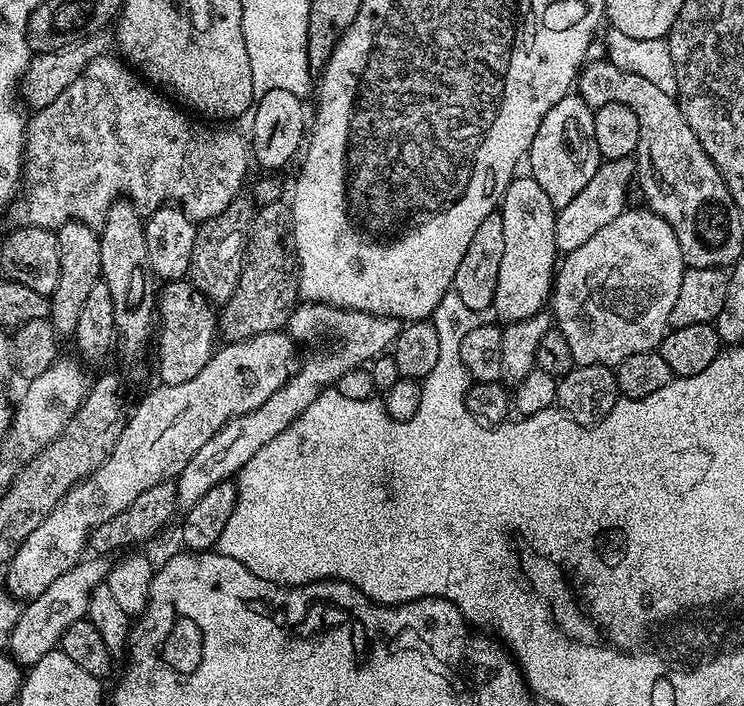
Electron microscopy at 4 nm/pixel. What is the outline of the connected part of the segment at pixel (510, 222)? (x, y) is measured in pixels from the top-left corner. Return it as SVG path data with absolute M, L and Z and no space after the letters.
M517 175L510 182L510 186L504 192L504 198L500 201L498 209L502 218L502 230L505 231L506 251L502 254L502 267L498 269L498 286L494 290L492 308L501 316L501 321L511 322L530 318L534 314L545 311L546 300L540 296L504 296L504 292L544 292L551 293L554 283L554 273L558 267L558 249L555 242L555 222L557 208L546 198L546 190L538 186L531 175Z

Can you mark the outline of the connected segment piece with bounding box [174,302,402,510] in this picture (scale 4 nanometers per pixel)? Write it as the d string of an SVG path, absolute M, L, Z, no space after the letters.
M297 303L292 309L292 317L288 319L286 331L293 341L305 340L312 347L308 357L299 361L283 388L270 394L262 406L235 416L229 424L223 424L214 438L210 438L210 442L206 442L206 446L202 446L202 450L198 450L198 454L186 462L174 481L177 505L184 510L193 508L198 498L214 490L218 482L235 477L246 466L246 462L250 462L250 458L254 458L254 454L258 454L258 450L270 442L270 438L278 438L278 434L290 427L303 414L306 406L320 397L321 392L331 389L347 372L385 355L396 343L401 327L401 321L392 316L375 316L369 312L336 308L332 304Z

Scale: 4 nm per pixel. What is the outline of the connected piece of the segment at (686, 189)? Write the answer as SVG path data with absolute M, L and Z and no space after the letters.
M606 58L603 60L590 60L578 73L578 94L591 108L598 109L610 102L618 102L630 106L634 114L638 114L638 126L640 127L640 141L636 147L638 153L638 168L644 172L644 196L647 207L658 213L674 230L678 238L678 246L682 250L682 258L688 257L688 204L692 204L692 196L700 196L700 200L720 200L728 188L720 171L714 166L714 162L706 154L702 142L697 138L696 132L690 130L686 118L682 114L676 96L666 94L650 82L642 74L630 74L630 70L622 70L611 64Z

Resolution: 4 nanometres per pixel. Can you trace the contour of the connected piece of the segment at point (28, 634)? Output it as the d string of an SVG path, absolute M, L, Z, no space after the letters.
M92 558L96 560L81 559L66 574L54 578L42 594L31 597L21 607L20 617L14 626L14 630L6 641L7 651L13 660L24 666L37 664L47 652L53 651L61 643L66 630L76 620L85 619L90 606L90 594L98 585L105 583L108 578L109 561L104 558Z

